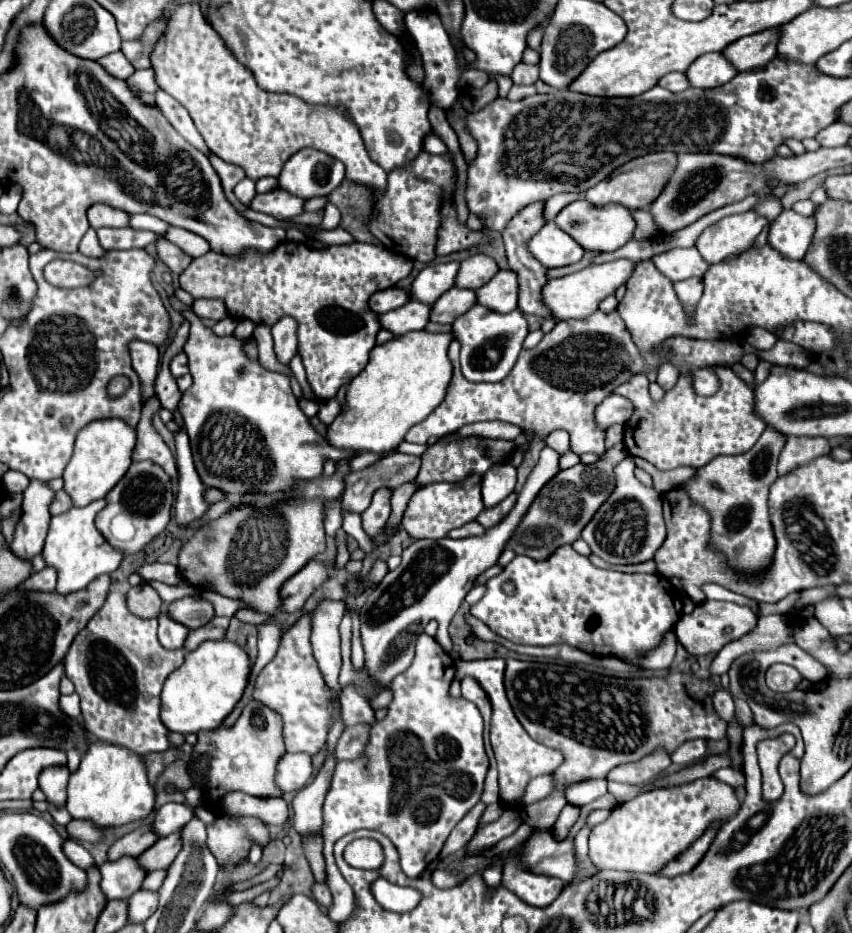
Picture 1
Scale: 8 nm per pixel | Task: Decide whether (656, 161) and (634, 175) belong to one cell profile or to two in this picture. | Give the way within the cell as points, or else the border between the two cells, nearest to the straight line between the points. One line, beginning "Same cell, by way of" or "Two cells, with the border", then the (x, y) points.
Same cell, by way of (642, 162)

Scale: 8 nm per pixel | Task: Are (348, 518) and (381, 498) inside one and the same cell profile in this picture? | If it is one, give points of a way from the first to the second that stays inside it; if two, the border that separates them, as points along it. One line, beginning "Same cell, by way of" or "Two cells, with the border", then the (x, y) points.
Two cells, with the border (361, 515), (363, 530), (365, 531), (365, 534), (369, 536), (369, 540), (375, 543)

